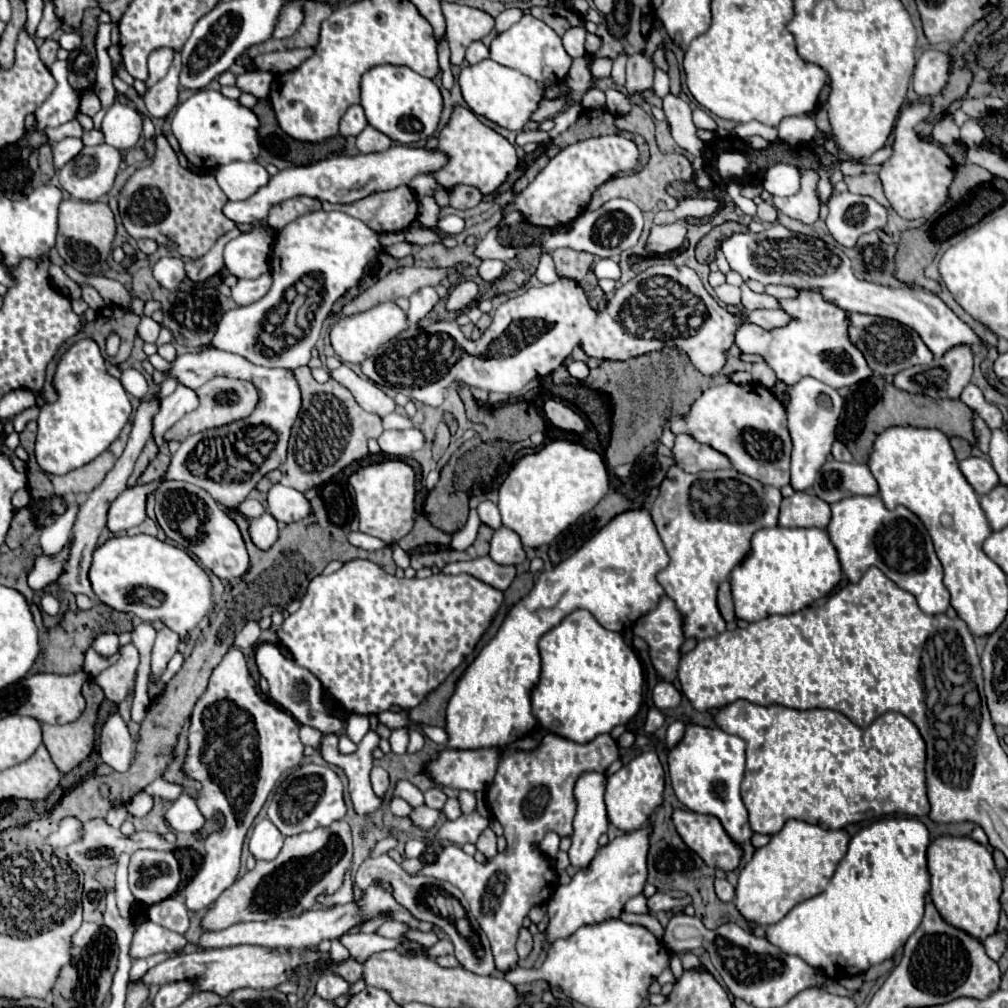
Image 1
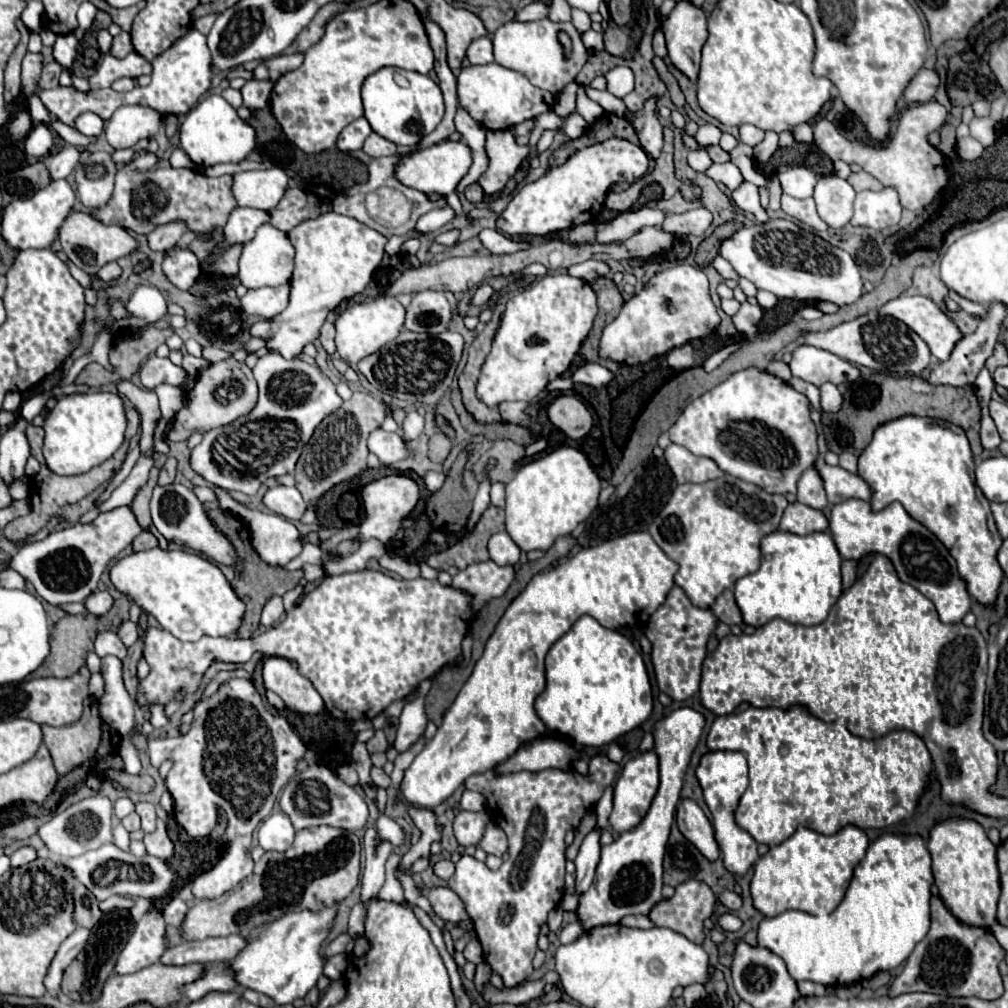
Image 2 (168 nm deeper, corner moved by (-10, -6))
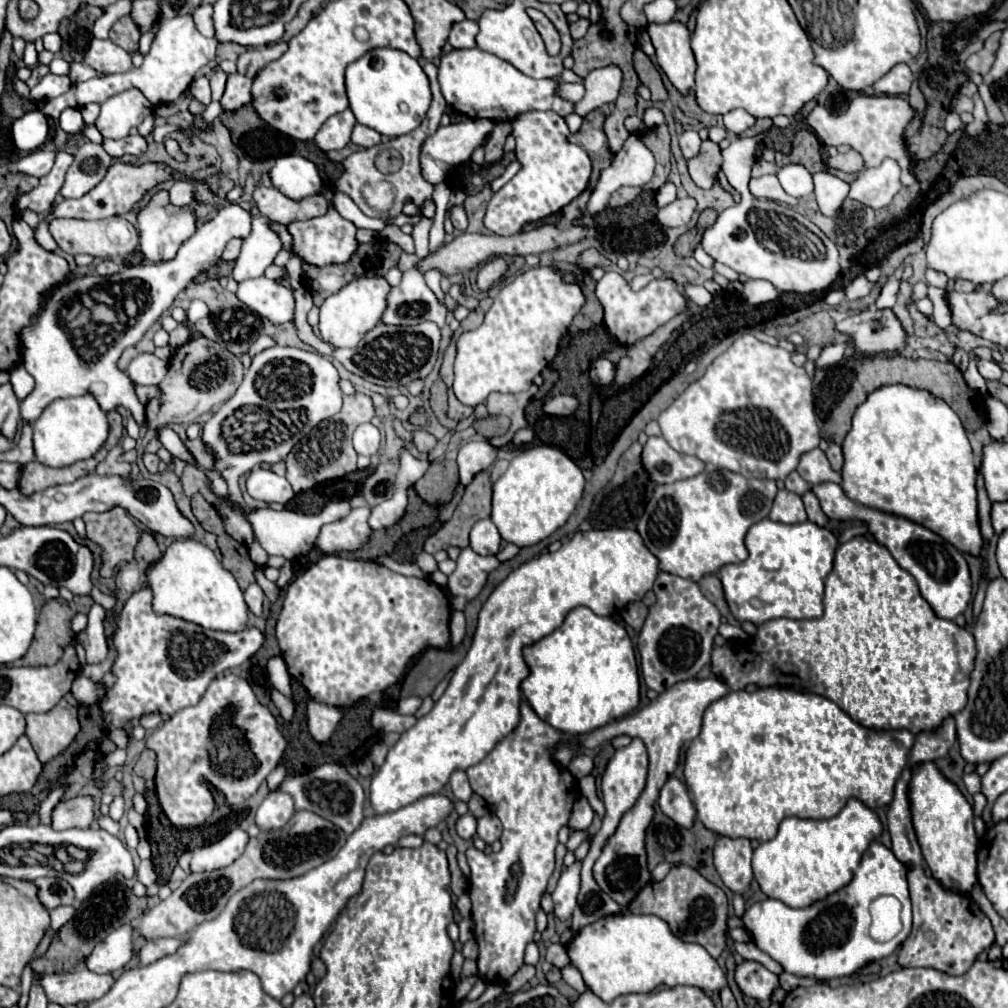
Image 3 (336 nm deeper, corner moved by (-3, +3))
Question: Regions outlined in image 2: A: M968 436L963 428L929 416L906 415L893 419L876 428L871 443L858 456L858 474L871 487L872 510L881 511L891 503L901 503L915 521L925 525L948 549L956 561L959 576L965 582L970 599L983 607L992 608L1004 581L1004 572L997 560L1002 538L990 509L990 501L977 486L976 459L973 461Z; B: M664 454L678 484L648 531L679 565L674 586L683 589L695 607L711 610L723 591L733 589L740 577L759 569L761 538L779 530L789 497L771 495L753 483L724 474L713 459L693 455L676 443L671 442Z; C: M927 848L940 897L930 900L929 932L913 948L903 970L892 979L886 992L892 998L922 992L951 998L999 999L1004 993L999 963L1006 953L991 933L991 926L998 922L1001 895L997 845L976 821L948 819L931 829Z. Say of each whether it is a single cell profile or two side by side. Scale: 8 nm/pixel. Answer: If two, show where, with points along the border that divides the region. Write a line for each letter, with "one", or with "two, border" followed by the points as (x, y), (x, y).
A: one
B: two, border (724, 474), (704, 482), (683, 482), (678, 484)
C: two, border (940, 897), (942, 903), (962, 922), (990, 930)

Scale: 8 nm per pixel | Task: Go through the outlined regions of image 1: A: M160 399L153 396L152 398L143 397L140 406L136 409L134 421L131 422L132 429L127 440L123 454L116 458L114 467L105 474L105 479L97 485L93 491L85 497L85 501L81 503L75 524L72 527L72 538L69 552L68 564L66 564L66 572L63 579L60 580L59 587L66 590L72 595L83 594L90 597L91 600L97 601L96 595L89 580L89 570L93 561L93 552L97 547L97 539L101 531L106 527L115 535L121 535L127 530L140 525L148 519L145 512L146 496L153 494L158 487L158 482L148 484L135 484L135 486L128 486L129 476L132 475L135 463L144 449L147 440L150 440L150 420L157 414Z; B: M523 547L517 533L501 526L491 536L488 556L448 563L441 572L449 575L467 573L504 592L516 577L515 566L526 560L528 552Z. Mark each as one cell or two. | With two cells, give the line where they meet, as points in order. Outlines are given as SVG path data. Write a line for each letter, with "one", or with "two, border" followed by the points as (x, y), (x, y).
A: two, border (128, 486), (105, 511), (106, 526)
B: two, border (487, 556), (490, 556), (499, 564), (512, 564), (514, 566)

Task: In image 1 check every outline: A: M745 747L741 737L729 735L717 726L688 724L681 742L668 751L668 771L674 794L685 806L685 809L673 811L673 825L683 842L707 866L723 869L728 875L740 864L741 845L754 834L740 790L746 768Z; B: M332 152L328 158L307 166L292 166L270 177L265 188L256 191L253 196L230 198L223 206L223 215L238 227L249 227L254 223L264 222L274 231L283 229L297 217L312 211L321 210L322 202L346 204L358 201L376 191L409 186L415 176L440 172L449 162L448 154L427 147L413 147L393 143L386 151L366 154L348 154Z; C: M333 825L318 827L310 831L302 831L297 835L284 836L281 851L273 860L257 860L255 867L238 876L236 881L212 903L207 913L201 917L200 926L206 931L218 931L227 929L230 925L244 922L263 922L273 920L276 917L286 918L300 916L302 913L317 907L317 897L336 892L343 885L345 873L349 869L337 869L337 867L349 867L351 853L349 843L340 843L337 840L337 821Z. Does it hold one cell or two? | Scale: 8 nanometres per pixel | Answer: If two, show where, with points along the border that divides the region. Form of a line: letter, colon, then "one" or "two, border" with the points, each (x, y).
A: two, border (685, 808), (712, 814), (730, 839), (740, 847)
B: two, border (321, 202), (317, 198), (305, 195), (281, 200), (268, 211), (265, 222)
C: one

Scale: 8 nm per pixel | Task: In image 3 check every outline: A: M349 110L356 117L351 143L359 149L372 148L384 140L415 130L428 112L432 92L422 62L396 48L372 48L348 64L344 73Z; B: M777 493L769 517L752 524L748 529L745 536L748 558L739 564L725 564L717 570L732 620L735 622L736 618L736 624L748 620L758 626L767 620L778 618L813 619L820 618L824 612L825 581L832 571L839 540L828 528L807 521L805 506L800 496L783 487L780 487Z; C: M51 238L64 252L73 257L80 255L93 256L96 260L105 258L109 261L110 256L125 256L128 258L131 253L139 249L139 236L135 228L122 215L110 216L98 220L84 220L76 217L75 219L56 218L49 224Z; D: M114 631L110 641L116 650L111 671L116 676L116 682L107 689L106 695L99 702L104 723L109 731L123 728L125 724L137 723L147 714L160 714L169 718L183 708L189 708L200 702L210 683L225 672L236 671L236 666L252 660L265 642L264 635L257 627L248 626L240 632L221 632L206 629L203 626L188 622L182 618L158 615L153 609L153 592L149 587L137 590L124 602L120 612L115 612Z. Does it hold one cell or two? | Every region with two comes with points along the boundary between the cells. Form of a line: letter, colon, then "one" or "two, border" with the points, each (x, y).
A: two, border (357, 123), (375, 129), (385, 138)
B: two, border (768, 517), (783, 523), (806, 521)
C: one
D: one

